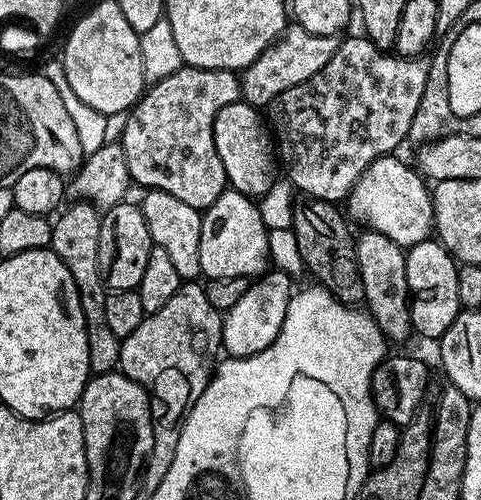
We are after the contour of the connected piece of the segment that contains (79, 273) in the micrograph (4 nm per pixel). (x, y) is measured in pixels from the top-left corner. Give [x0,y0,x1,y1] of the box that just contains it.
[49,200,121,375]

